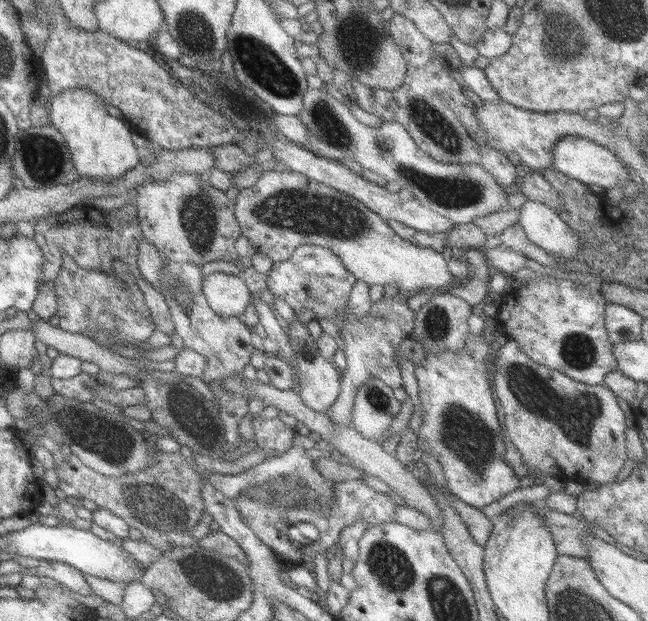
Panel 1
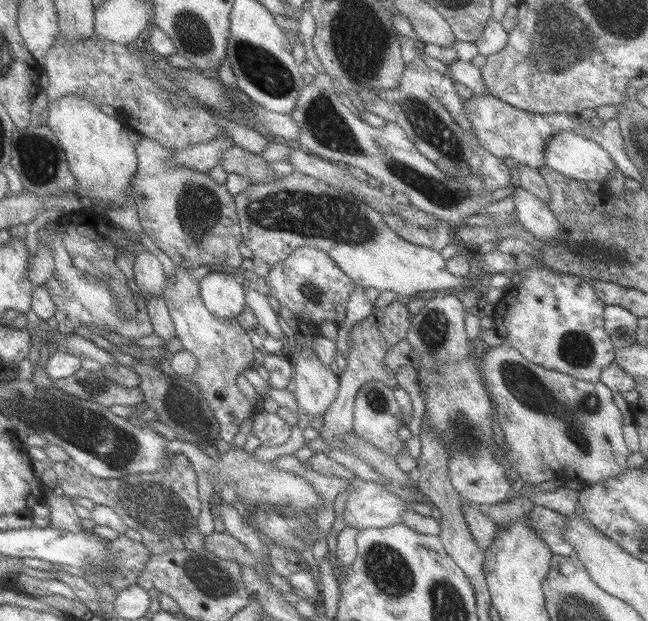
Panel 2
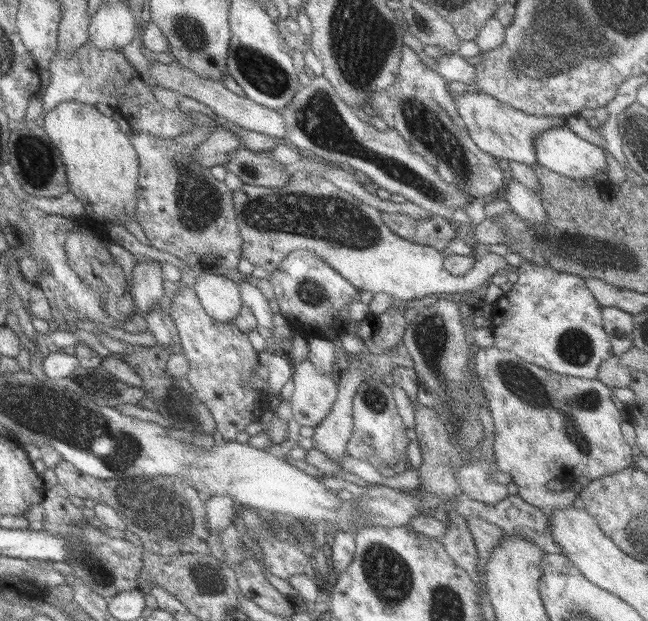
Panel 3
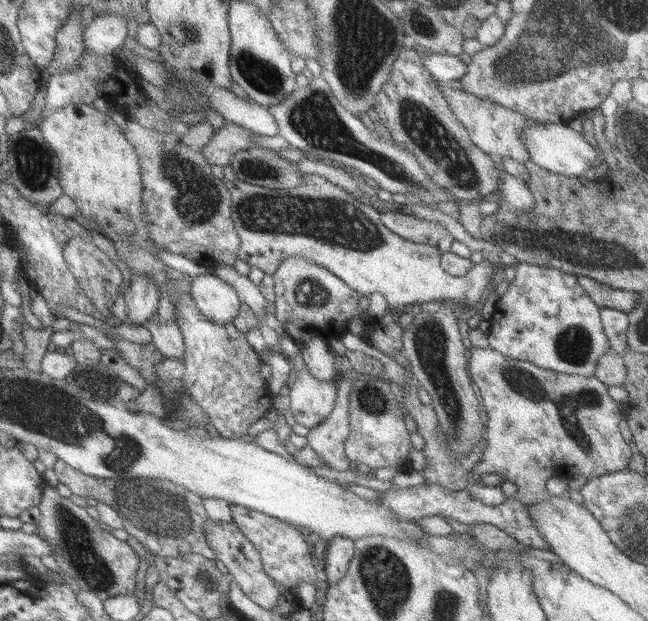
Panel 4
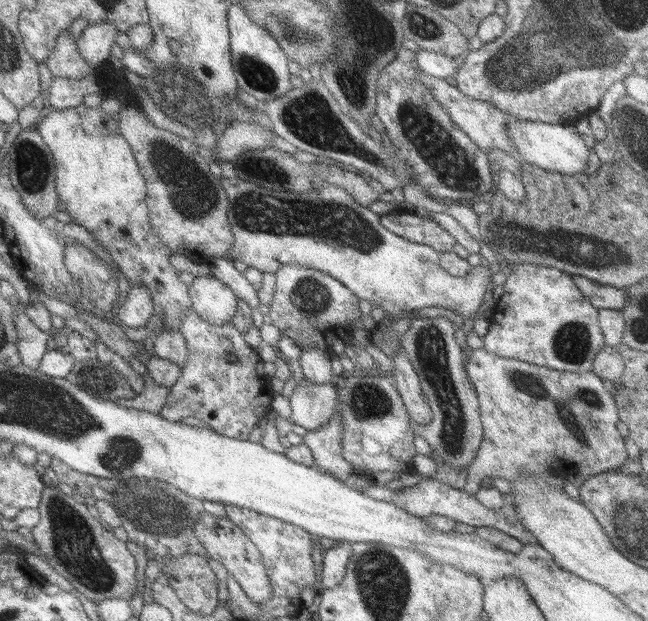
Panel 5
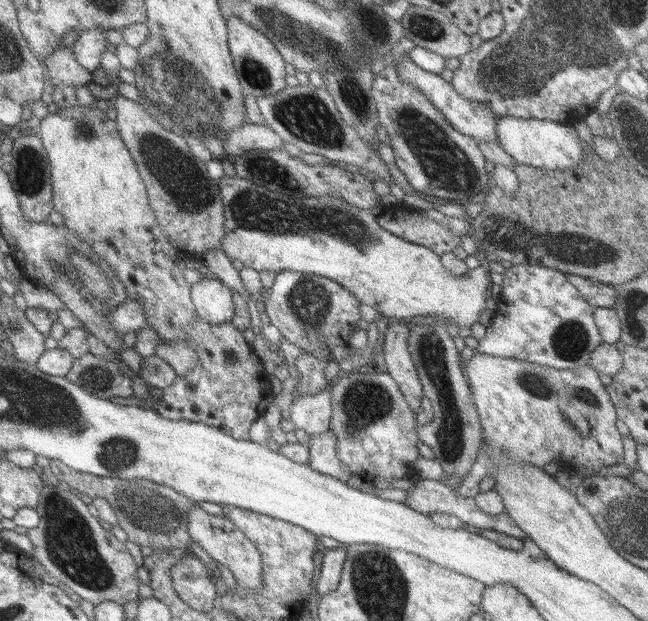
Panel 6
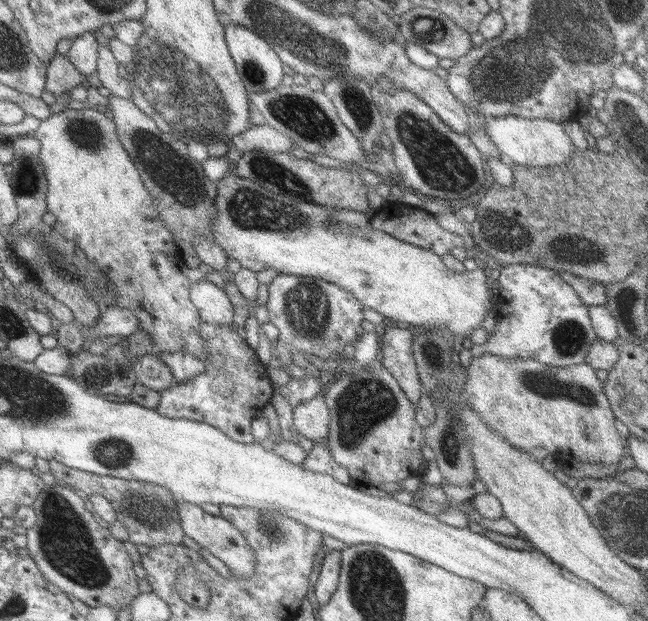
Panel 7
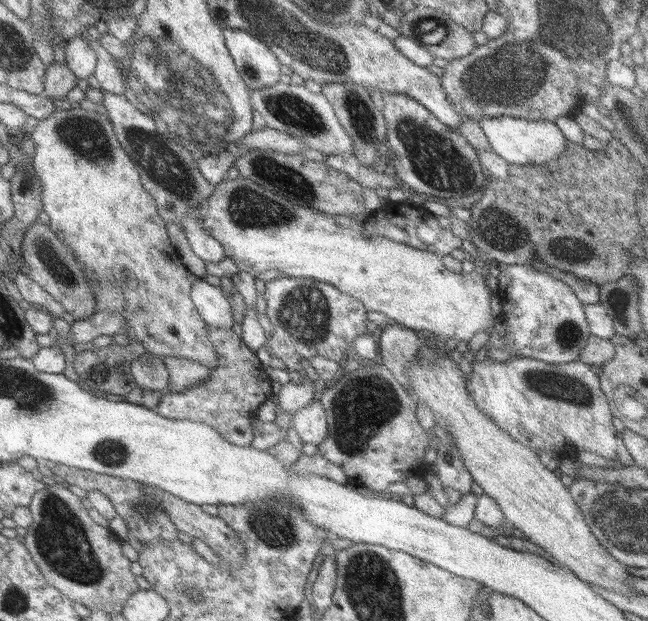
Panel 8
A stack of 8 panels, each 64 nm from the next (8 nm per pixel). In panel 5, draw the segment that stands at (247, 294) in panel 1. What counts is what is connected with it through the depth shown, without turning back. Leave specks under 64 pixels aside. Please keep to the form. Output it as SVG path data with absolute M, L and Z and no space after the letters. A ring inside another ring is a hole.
M212 276L187 281L190 308L210 325L229 323L235 314L238 298L230 288Z

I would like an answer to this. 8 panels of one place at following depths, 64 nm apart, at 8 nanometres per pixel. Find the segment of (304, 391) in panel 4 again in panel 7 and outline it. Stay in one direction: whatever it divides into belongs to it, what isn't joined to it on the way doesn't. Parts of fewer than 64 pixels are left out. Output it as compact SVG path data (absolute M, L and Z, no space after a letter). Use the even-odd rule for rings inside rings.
M323 395L300 402L292 408L290 426L295 432L303 435L312 443L325 439L328 435L328 422L330 414Z

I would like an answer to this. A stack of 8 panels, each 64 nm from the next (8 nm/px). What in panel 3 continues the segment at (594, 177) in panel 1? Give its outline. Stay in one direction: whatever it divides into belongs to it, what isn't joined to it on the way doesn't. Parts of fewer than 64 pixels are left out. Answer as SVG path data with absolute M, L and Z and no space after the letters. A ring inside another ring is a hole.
M557 127L543 131L533 139L533 150L535 150L536 164L555 174L573 180L593 178L597 172L605 170L605 156L603 150L578 138L569 128Z

